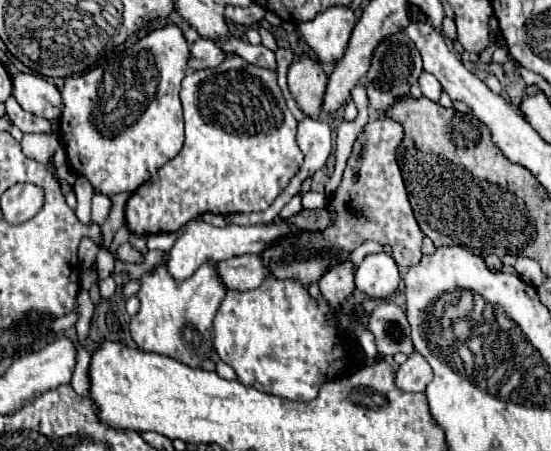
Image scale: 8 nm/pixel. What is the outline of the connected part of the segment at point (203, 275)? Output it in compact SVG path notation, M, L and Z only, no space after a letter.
M216 262L202 264L182 282L168 274L166 264L156 264L138 278L138 284L140 290L136 296L140 300L140 312L130 322L132 340L142 352L164 354L192 368L200 368L212 352L212 320L228 290L218 276Z

